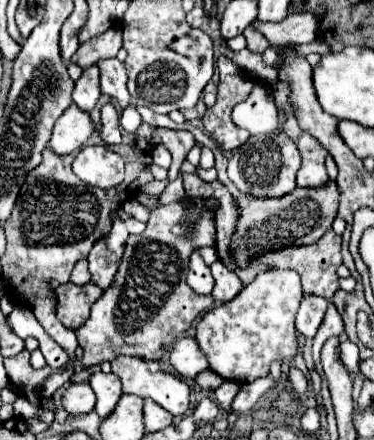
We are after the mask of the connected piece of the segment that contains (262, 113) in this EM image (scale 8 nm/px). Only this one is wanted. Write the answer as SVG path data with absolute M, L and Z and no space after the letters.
M260 79L246 101L234 107L232 117L238 127L248 129L252 135L278 133L278 109L264 79Z

